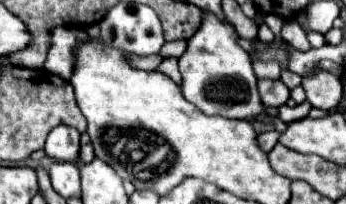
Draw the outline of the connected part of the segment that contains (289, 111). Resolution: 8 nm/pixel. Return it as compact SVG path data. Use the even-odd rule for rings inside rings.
M303 102L303 104L297 104L297 106L287 106L287 104L283 104L283 106L277 108L277 116L279 116L283 122L293 122L295 118L307 116L309 110L311 110L311 104L309 104L309 102Z

